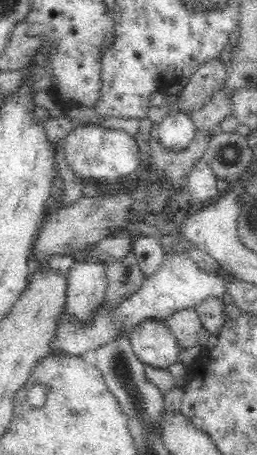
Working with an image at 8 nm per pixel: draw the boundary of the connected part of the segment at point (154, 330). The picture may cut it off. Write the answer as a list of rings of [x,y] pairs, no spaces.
[[[145,319],[132,331],[131,344],[136,357],[145,366],[167,369],[178,362],[179,347],[167,324]]]

